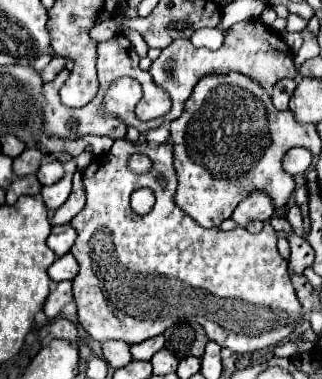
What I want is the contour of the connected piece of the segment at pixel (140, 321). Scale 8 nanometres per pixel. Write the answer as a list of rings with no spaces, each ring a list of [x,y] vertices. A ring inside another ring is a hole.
[[[117,139],[109,153],[95,157],[93,163],[83,171],[83,183],[87,189],[87,205],[71,221],[71,227],[79,235],[71,253],[81,267],[73,279],[73,297],[79,309],[79,323],[95,341],[121,339],[129,345],[135,345],[161,335],[179,319],[195,319],[205,327],[209,339],[217,345],[235,353],[251,353],[277,345],[297,331],[297,321],[303,319],[303,307],[288,275],[287,261],[277,251],[277,233],[269,223],[265,223],[263,231],[257,235],[241,227],[231,231],[205,229],[185,215],[173,203],[177,175],[173,169],[171,143],[149,147],[147,143],[137,145],[127,139]],[[133,153],[147,155],[153,161],[153,169],[145,175],[131,173],[127,169],[127,159]],[[159,179],[165,179],[167,185],[163,187]],[[141,187],[153,189],[157,197],[157,205],[149,215],[137,215],[129,205],[131,193]],[[221,307],[229,307],[233,311],[225,313]]]

